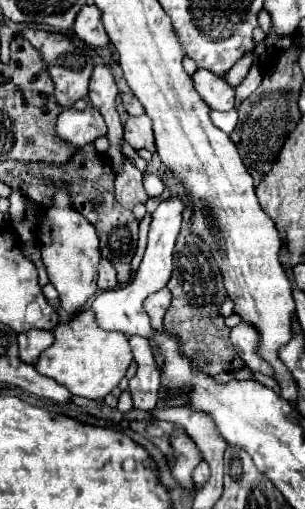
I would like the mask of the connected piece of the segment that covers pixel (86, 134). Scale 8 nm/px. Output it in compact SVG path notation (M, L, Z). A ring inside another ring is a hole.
M88 105L84 111L72 107L60 113L56 123L56 133L60 135L60 139L84 147L88 143L94 143L98 137L106 135L106 123L100 111L96 111L96 107L92 105Z

